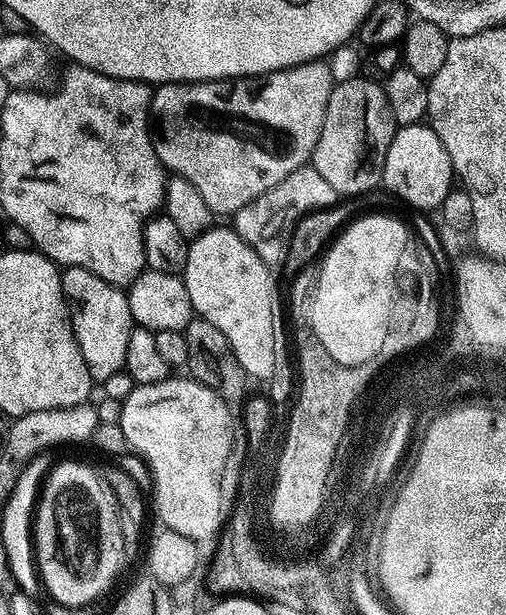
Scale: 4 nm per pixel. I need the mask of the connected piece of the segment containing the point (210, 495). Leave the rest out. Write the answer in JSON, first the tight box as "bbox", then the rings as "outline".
{"bbox":[119,376,235,544],"outline":[[[169,376],[163,382],[157,384],[145,384],[144,386],[136,386],[133,392],[129,392],[129,396],[123,403],[123,411],[121,412],[121,420],[119,426],[124,430],[125,438],[128,440],[130,449],[147,461],[147,466],[151,469],[151,482],[155,485],[155,510],[159,513],[159,518],[163,521],[162,525],[166,529],[173,532],[181,532],[181,536],[195,539],[196,543],[203,544],[206,538],[214,539],[216,535],[222,531],[225,525],[225,519],[229,514],[229,498],[223,495],[223,477],[227,474],[227,461],[231,458],[231,453],[235,450],[235,426],[231,423],[232,407],[223,401],[221,396],[217,396],[217,392],[213,392],[208,386],[203,386],[190,376],[182,376],[183,378],[175,378]]]}

